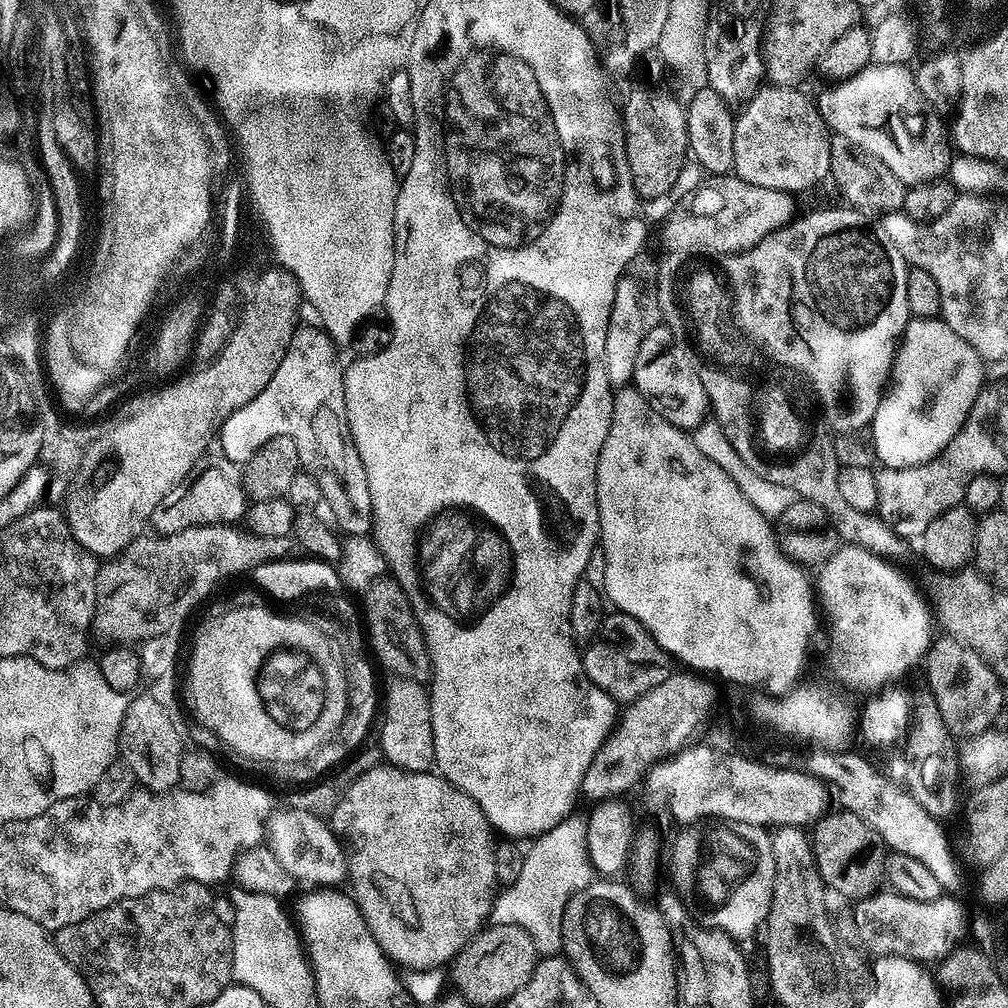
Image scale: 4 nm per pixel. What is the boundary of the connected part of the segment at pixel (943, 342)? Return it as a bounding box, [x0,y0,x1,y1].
[870,318,985,468]

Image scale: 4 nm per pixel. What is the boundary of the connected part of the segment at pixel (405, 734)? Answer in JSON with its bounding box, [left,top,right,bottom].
[380,678,436,772]

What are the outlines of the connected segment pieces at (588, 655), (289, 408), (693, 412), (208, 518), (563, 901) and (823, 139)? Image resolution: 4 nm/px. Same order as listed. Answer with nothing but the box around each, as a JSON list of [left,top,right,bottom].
[[581,613,672,704],[218,327,374,537],[632,322,709,430],[150,454,250,536],[492,814,594,957],[734,83,832,194]]

